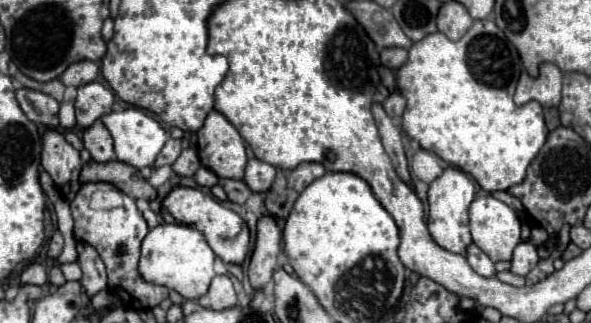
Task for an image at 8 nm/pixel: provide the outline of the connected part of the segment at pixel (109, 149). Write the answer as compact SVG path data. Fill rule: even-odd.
M95 121L83 135L83 145L97 163L107 163L115 159L113 139L101 121Z

